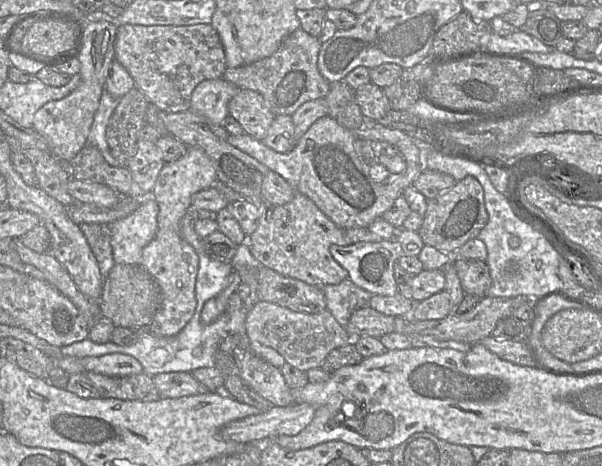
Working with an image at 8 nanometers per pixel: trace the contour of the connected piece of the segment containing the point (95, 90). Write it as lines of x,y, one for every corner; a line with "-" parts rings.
98,20
85,23
83,43
79,54
81,81
78,87
63,99
50,101
34,116
33,129
47,142
52,156
65,163
72,161
89,143
89,133
98,109
105,83
115,59
117,27
110,22

